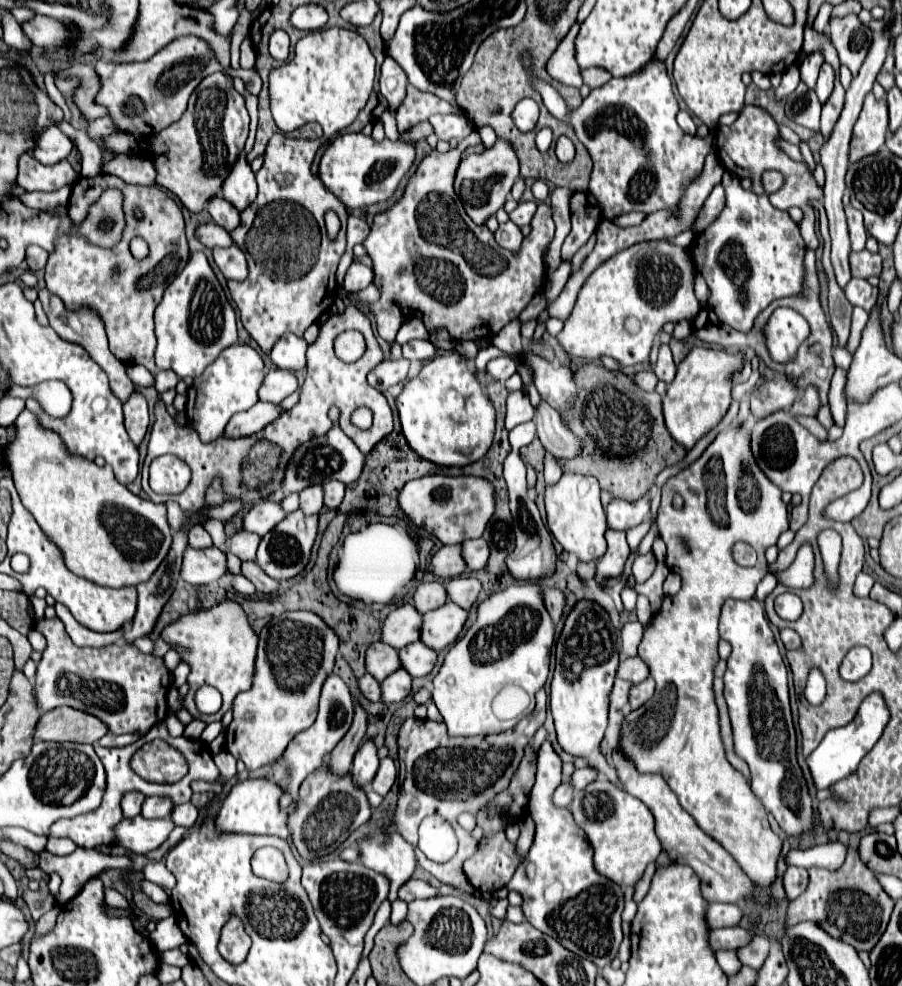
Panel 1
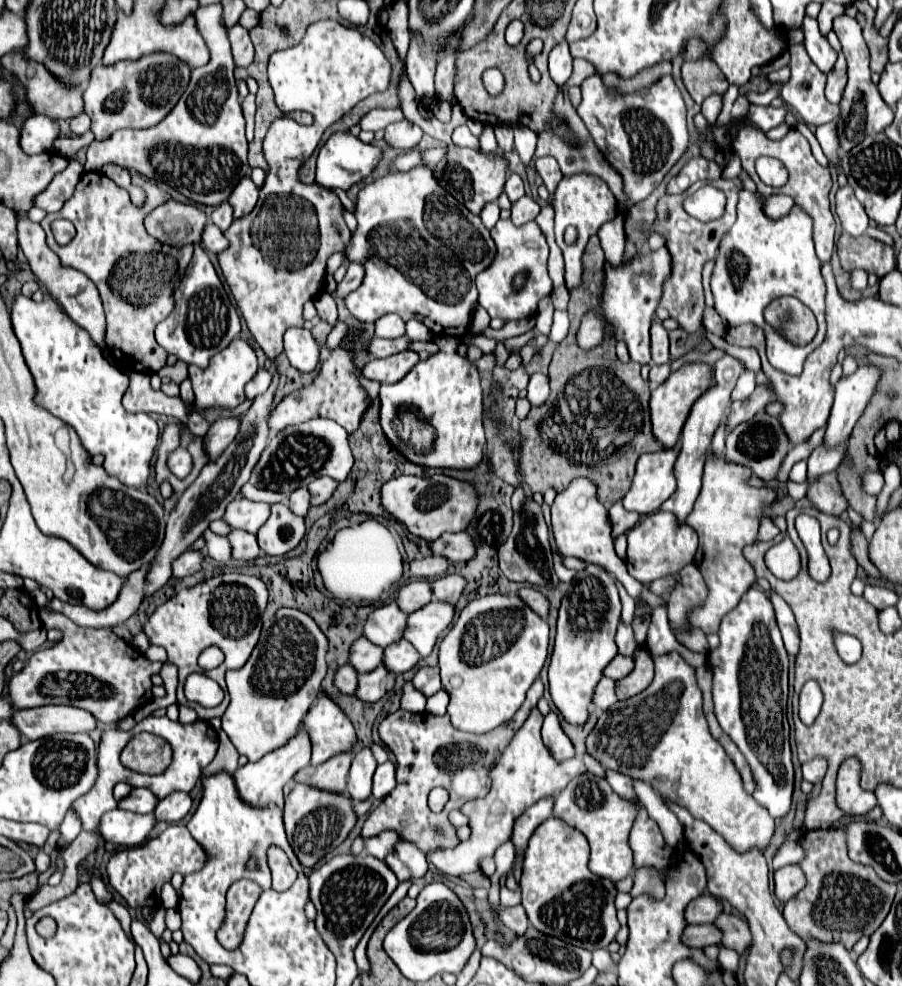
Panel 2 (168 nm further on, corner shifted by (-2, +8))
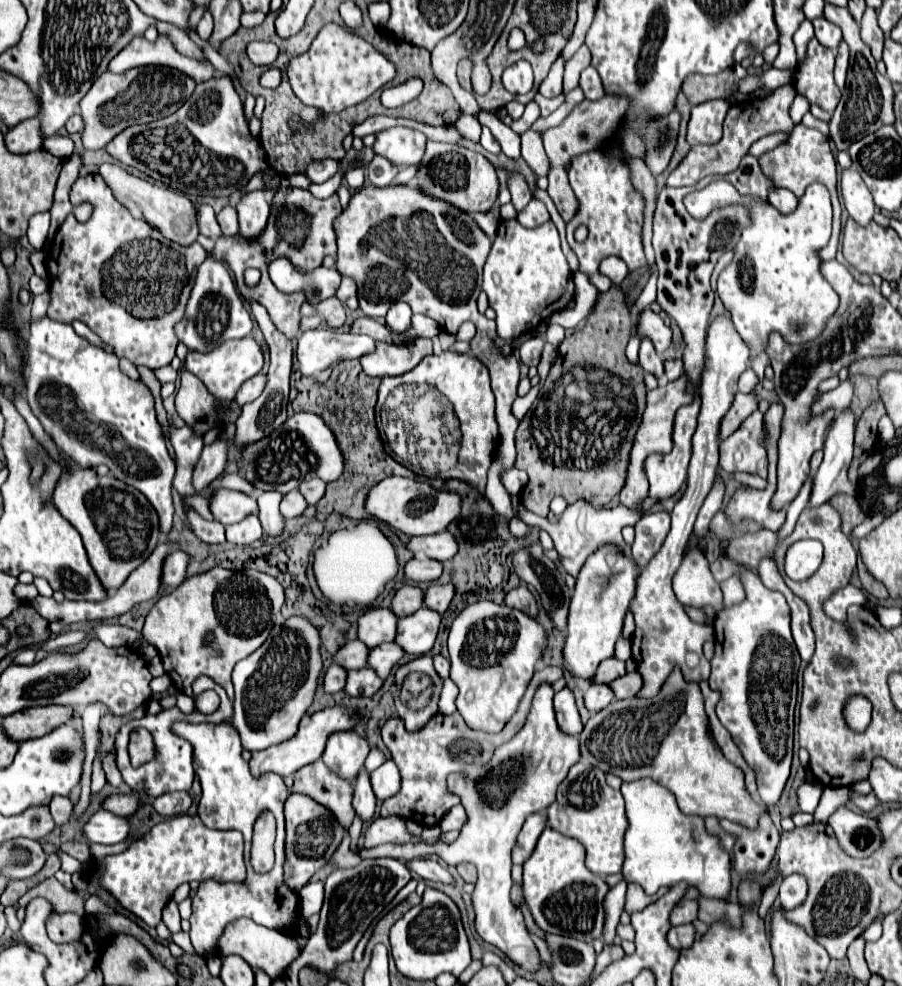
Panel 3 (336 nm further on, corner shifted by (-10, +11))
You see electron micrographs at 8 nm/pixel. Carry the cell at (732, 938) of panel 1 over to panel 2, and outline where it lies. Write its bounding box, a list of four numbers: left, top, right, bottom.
[684,923,722,947]

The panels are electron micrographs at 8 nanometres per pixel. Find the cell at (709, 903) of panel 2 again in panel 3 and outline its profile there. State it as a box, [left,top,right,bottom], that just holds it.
[670,900,698,926]

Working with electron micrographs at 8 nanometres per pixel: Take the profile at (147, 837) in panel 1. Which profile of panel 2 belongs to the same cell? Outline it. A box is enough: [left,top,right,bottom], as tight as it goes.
[100,809,158,847]

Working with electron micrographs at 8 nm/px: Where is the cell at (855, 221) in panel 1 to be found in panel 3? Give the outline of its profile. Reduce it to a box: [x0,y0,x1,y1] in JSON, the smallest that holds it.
[840,168,874,226]

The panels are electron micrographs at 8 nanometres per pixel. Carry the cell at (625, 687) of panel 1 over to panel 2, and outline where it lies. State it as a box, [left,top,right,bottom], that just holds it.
[594,677,618,709]

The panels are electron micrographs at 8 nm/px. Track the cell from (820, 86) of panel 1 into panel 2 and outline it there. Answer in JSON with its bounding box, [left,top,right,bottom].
[802,17,836,73]

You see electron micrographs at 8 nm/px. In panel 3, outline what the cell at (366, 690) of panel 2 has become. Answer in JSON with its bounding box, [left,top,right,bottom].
[344,668,382,696]

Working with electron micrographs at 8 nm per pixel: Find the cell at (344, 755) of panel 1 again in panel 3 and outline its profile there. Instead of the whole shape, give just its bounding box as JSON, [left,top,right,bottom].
[292,760,354,830]

